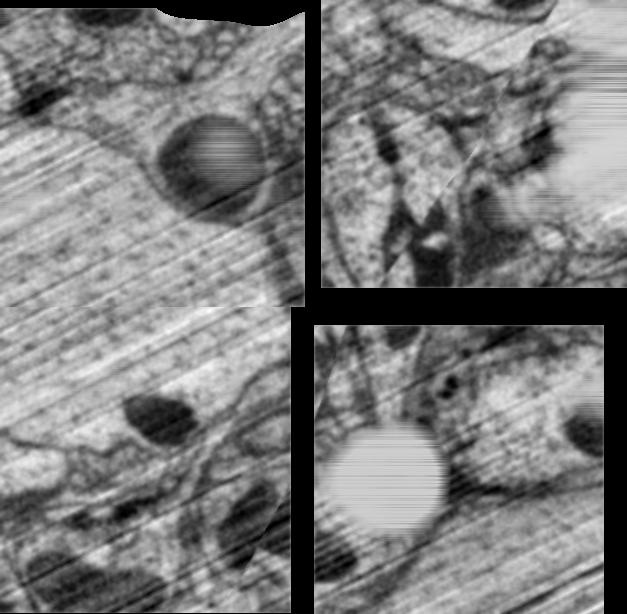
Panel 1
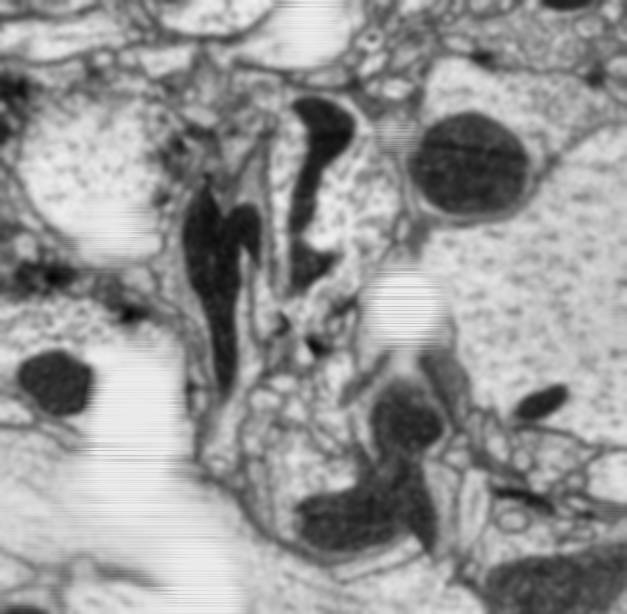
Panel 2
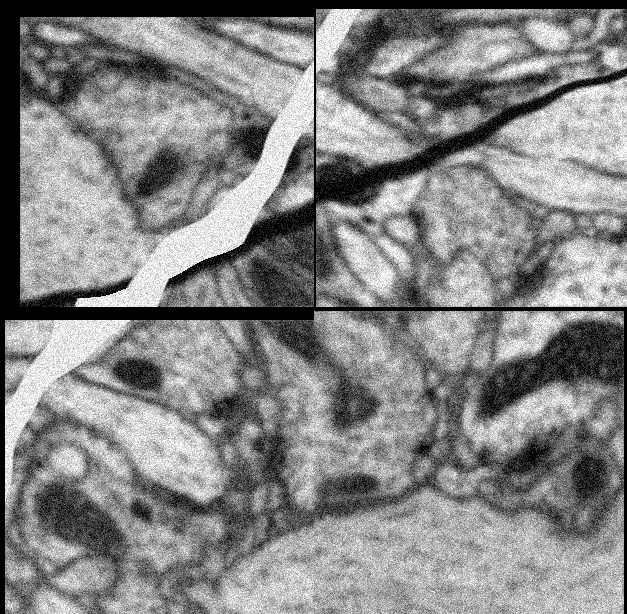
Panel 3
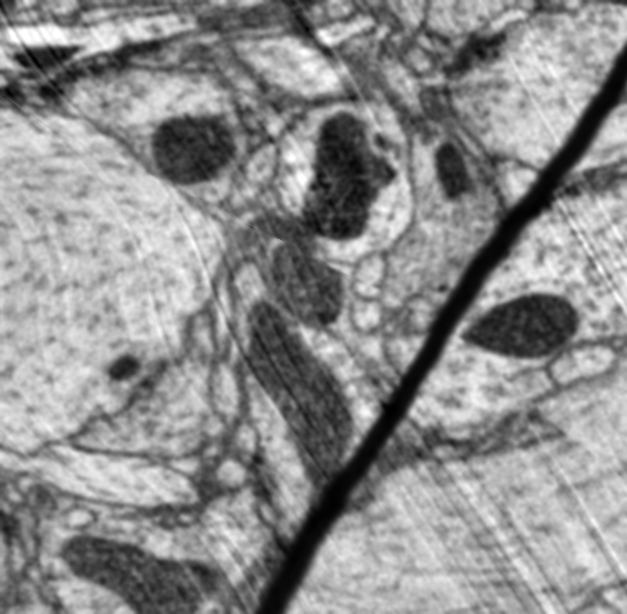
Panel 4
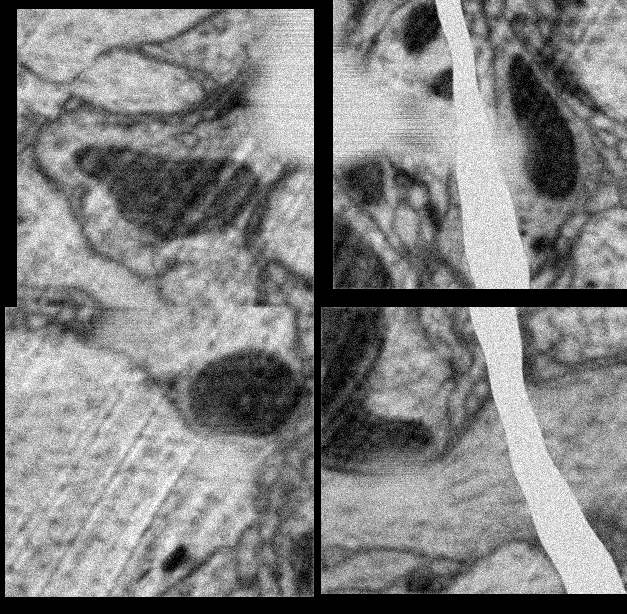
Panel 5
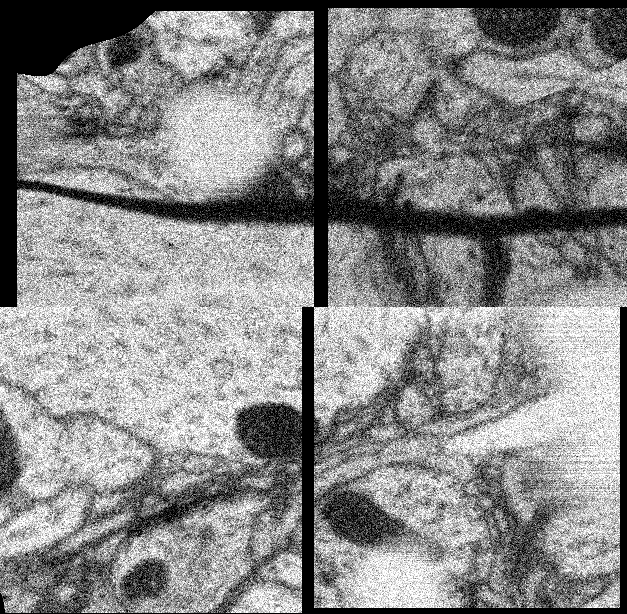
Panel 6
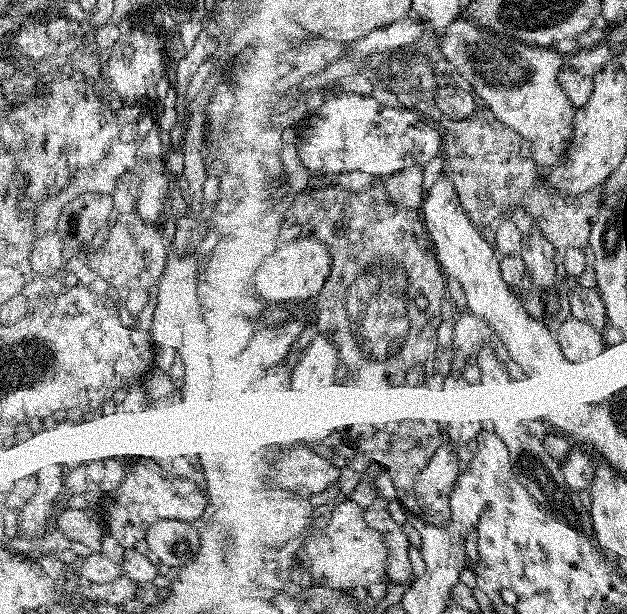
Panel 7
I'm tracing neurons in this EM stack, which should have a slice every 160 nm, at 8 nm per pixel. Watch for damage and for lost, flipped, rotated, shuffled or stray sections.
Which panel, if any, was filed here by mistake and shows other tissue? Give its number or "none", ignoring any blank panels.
7

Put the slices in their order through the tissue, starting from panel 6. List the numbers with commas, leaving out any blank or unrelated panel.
6, 1, 2, 5, 4, 3

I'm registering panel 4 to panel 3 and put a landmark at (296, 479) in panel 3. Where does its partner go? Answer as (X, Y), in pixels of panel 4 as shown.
(287, 496)

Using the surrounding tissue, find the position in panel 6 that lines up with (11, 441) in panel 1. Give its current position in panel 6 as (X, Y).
(108, 444)

